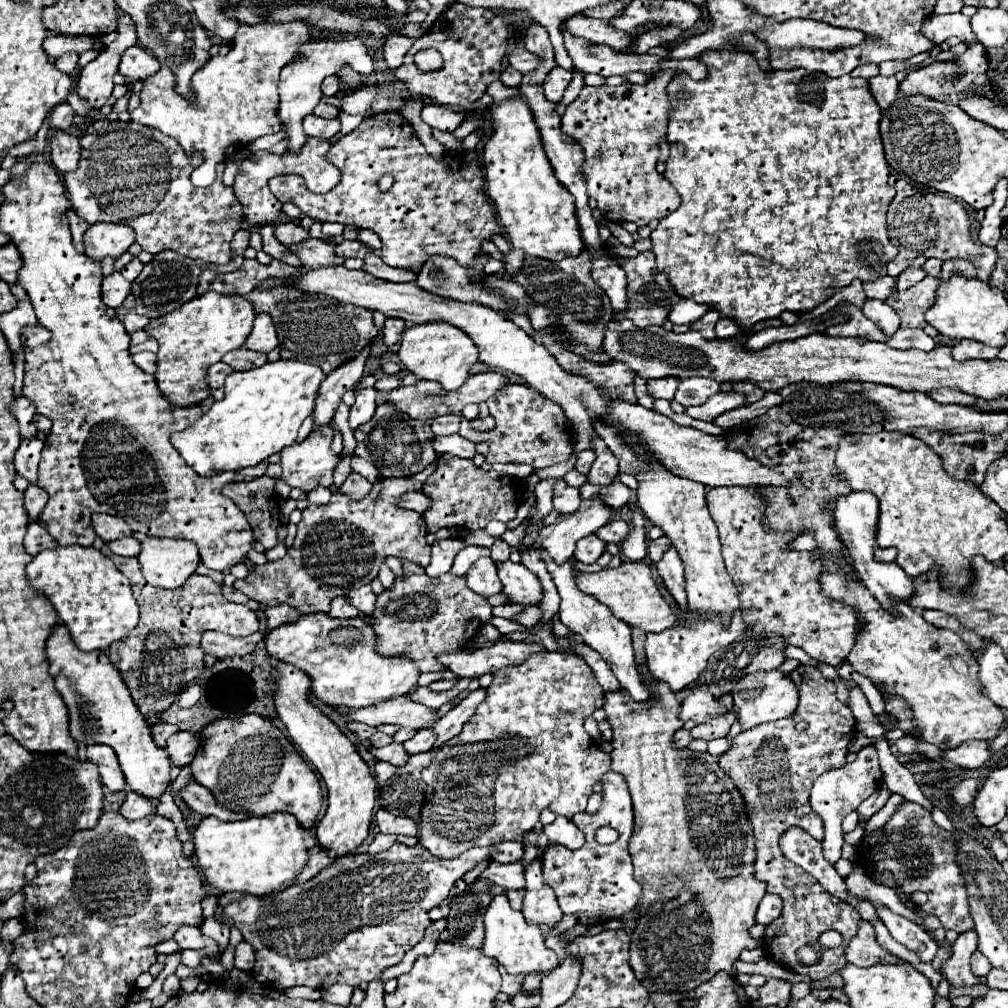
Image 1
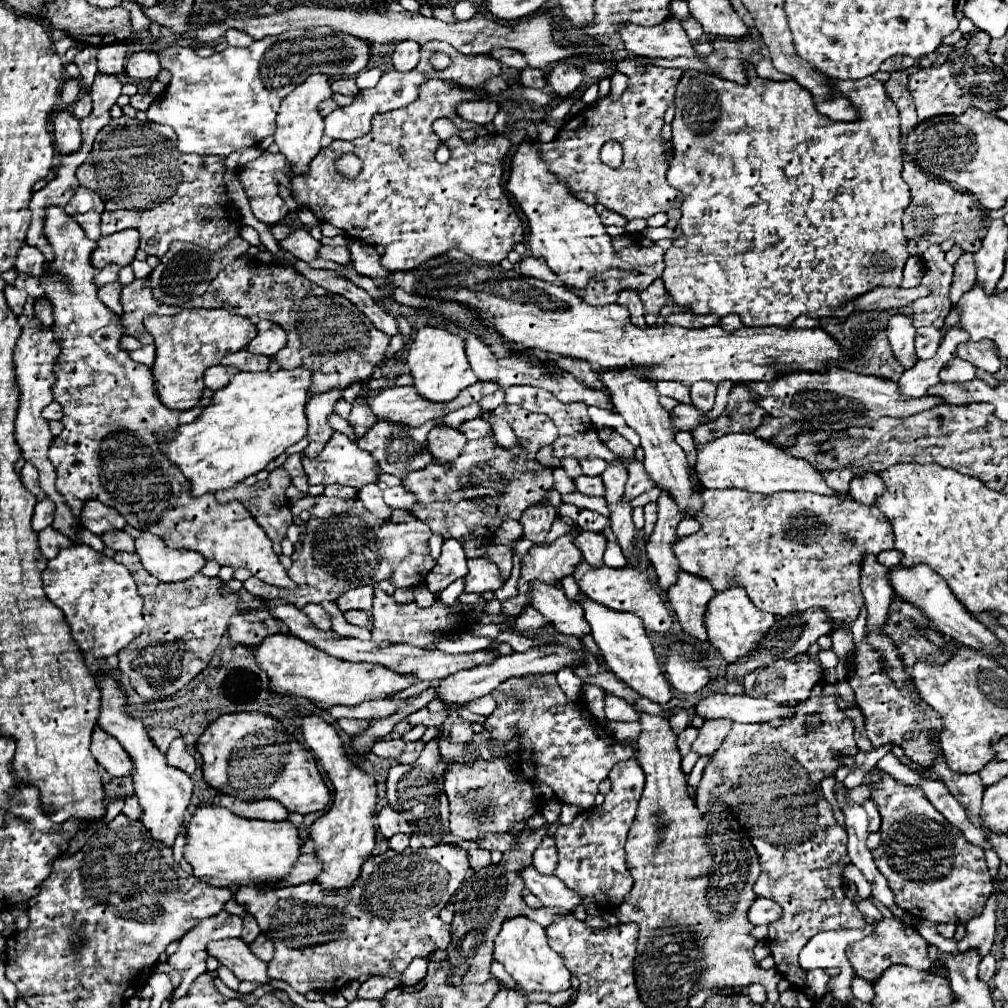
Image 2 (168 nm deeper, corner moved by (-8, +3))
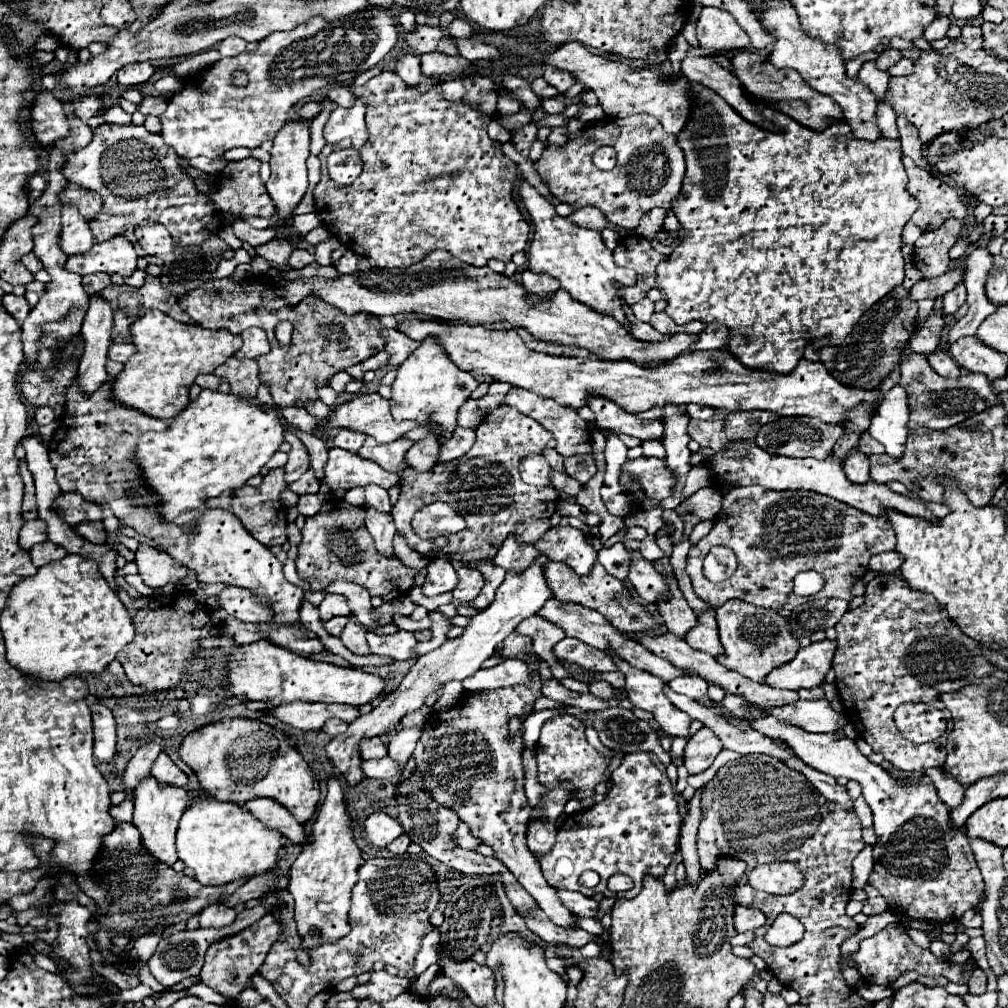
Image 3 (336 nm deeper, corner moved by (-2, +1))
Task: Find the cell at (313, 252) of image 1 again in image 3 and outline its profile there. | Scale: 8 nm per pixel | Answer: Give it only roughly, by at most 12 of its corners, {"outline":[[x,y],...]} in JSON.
{"outline":[[274,238],[256,248],[270,264],[288,262],[292,242]]}

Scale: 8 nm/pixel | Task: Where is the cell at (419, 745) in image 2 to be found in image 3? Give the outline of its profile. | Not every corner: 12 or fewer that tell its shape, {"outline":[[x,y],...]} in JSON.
{"outline":[[390,756],[362,762],[366,778],[398,776],[398,766]]}

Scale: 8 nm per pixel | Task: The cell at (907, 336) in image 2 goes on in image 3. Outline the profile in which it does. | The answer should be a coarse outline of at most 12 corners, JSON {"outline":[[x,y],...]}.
{"outline":[[902,362],[908,428],[946,430],[998,402],[980,374]]}

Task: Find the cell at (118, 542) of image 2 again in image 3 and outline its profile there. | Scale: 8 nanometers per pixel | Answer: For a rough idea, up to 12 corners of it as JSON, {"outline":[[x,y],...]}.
{"outline":[[82,520],[74,530],[92,544],[104,544],[106,532],[100,522]]}

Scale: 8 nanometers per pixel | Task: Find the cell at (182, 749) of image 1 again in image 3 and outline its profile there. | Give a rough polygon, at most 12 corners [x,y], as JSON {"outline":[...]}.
{"outline":[[164,752],[152,764],[160,786],[180,786],[186,774]]}

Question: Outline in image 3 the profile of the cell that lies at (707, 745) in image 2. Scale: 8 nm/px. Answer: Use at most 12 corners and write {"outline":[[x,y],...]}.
{"outline":[[698,730],[688,738],[684,766],[688,774],[704,772],[720,754],[722,742]]}

